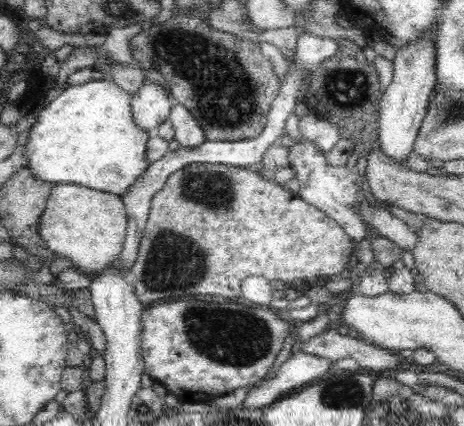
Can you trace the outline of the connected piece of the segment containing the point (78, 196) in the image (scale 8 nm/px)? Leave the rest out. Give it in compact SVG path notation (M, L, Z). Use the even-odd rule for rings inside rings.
M58 184L51 188L40 214L39 235L52 253L70 258L81 273L95 276L121 254L127 222L124 201L115 194L76 184Z

